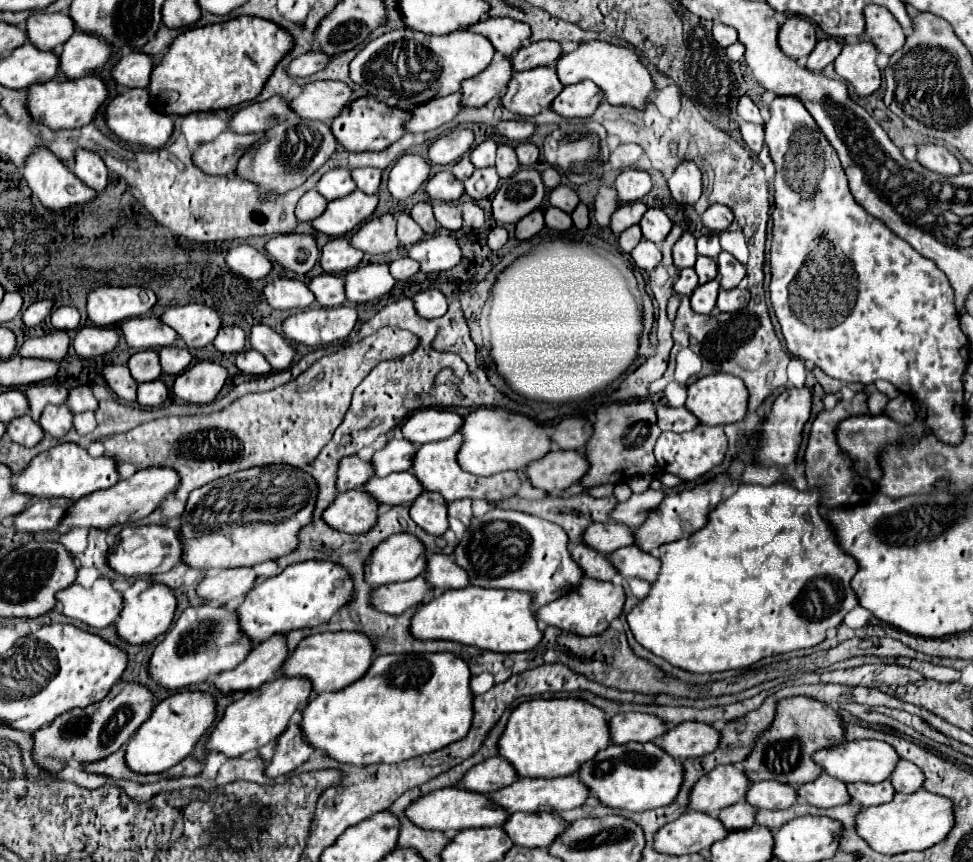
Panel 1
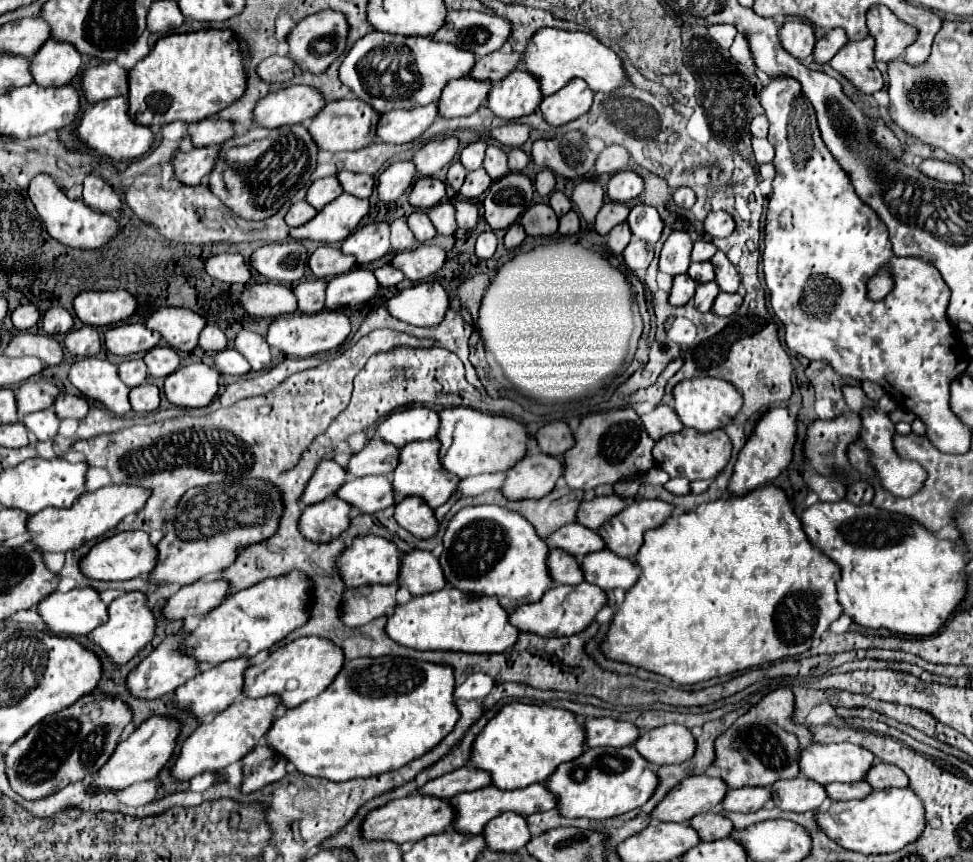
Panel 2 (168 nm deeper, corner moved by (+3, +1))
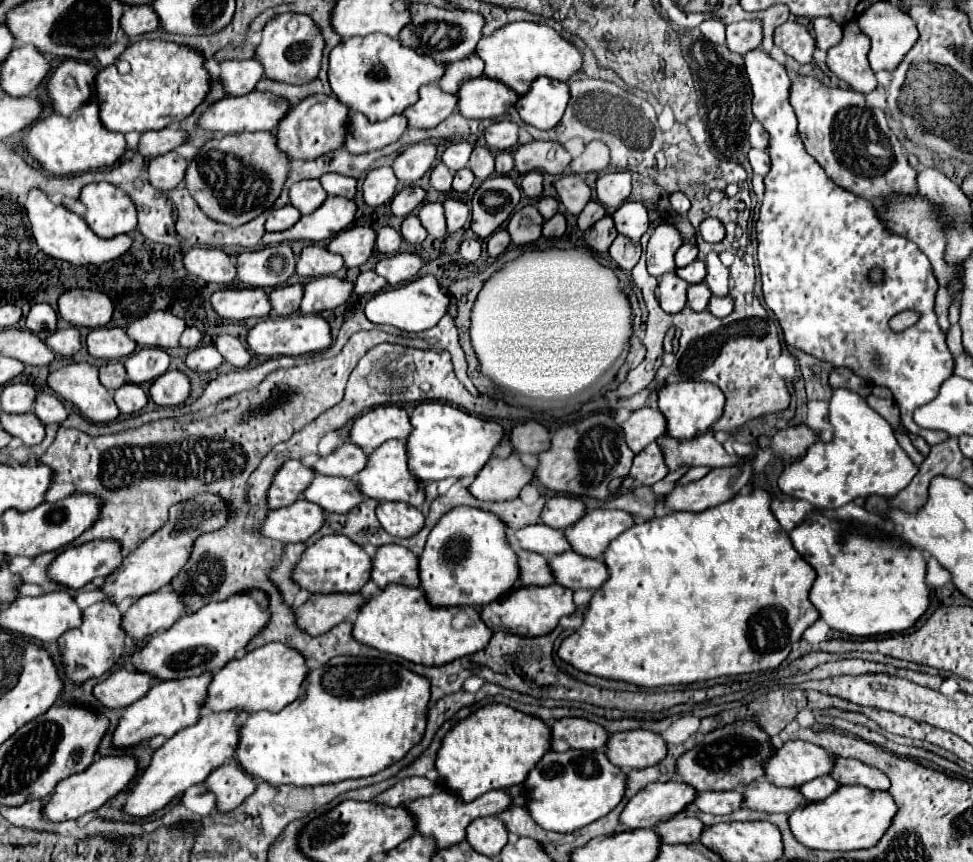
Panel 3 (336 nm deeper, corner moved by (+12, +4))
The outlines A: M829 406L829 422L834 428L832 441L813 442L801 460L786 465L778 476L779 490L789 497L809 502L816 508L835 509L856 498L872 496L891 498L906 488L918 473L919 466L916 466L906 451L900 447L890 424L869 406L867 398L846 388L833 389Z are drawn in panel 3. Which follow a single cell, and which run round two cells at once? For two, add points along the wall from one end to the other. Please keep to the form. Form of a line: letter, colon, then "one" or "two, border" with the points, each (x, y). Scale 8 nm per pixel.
A: one

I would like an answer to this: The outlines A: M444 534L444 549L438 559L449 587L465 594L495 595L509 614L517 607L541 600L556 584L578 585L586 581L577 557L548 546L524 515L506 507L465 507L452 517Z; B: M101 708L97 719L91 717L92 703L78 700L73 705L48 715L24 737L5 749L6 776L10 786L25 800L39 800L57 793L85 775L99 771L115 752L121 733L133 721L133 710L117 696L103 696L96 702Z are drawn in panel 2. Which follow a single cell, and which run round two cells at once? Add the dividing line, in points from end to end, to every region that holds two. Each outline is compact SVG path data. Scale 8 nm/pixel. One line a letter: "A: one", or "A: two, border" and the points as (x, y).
A: two, border (551, 547), (548, 551), (547, 566), (552, 579), (556, 583)
B: one

